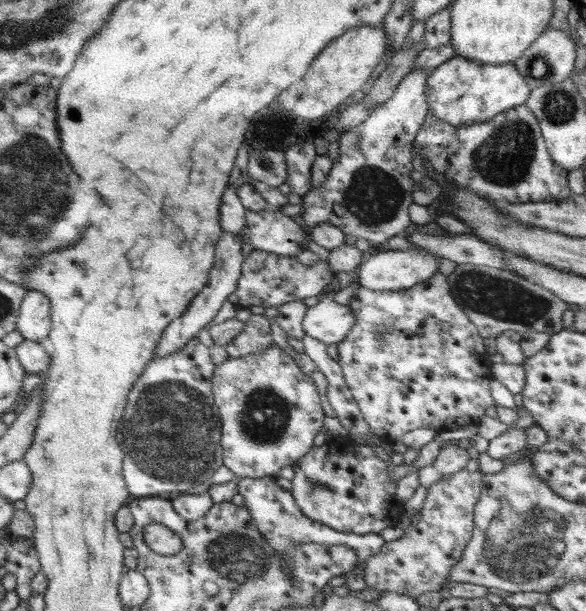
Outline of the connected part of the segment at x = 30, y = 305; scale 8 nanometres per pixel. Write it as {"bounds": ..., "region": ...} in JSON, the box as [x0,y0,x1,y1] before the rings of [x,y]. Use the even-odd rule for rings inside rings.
{"bounds":[17,289,53,342],"region":[[[31,289],[23,300],[17,330],[23,338],[35,342],[50,338],[53,324],[51,314],[53,314],[51,299],[45,293]]]}

